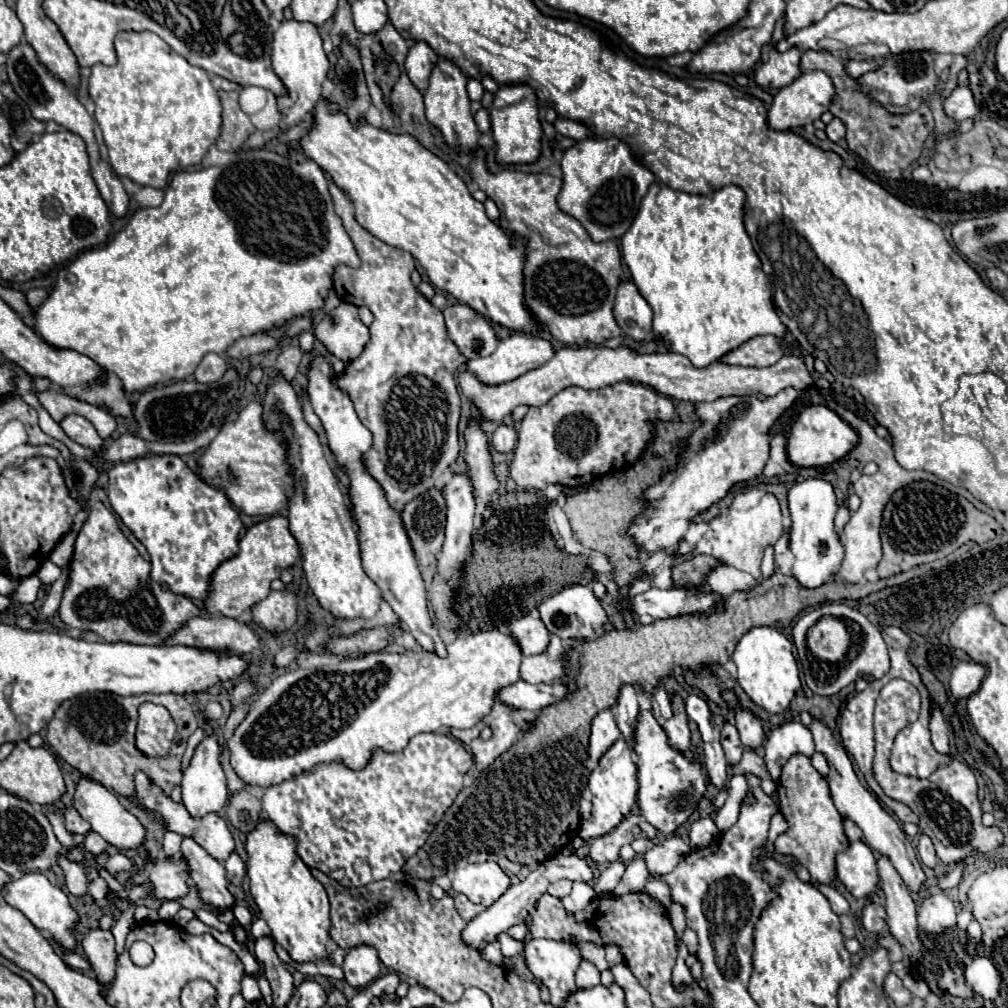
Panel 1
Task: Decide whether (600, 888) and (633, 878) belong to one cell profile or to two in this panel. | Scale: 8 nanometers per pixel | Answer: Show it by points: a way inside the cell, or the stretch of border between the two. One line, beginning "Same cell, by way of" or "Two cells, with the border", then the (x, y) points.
Two cells, with the border (613, 895), (613, 890), (615, 890), (615, 888), (619, 885), (619, 882), (621, 881), (623, 874), (625, 873), (627, 863)

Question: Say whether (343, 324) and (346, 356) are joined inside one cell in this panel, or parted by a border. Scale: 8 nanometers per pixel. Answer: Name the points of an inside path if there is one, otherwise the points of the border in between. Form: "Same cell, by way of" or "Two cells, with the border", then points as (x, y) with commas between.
Same cell, by way of (338, 340)

